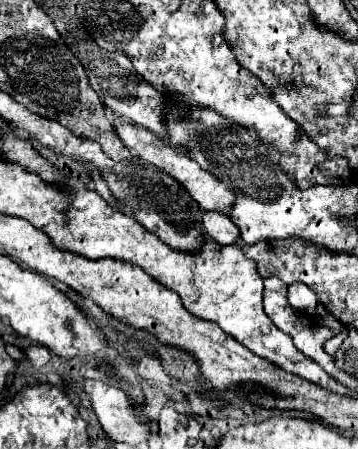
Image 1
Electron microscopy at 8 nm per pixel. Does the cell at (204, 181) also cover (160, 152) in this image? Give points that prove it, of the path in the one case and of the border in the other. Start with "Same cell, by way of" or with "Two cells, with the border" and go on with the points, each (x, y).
Same cell, by way of (204, 180)

